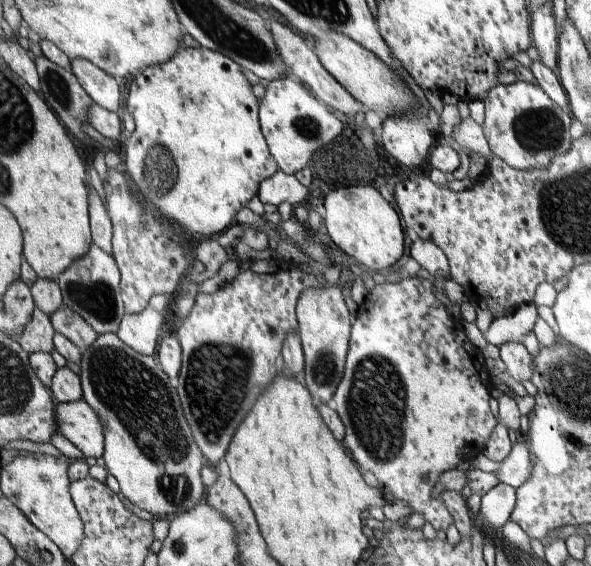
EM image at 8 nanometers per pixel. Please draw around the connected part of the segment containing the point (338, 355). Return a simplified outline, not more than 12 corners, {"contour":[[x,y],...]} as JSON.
{"contour":[[339,287],[296,304],[303,372],[327,403],[344,376],[351,320]]}

